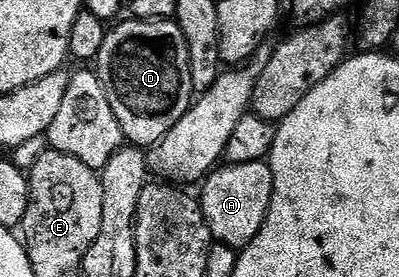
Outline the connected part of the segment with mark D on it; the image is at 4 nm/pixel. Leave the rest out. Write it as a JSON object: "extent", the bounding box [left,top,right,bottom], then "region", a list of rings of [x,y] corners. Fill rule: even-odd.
{"extent":[95,18,195,149],"region":[[[172,18],[169,19],[129,19],[126,23],[118,22],[117,31],[110,30],[103,41],[103,49],[97,55],[95,60],[96,70],[99,72],[101,82],[105,84],[105,92],[111,101],[111,109],[115,109],[115,117],[123,129],[126,140],[130,144],[136,145],[142,149],[149,149],[161,142],[165,135],[171,133],[171,129],[179,120],[189,111],[195,102],[195,92],[191,85],[191,65],[189,64],[189,50],[187,41],[183,37],[183,29]]]}

